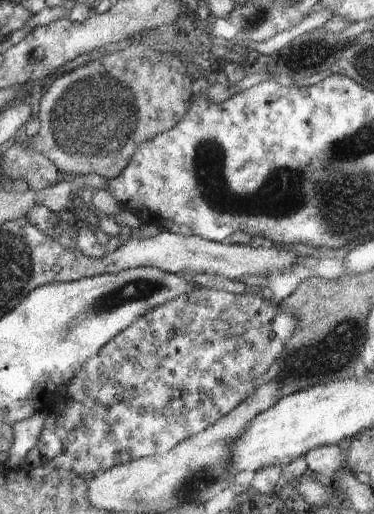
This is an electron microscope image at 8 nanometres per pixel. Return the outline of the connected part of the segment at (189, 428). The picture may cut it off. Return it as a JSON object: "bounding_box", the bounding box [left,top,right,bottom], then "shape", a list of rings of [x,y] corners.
{"bounding_box":[37,287,299,476],"shape":[[[194,287],[189,294],[171,298],[161,306],[150,310],[149,313],[139,317],[133,325],[121,334],[113,338],[109,344],[106,344],[97,356],[91,357],[82,369],[76,374],[66,388],[64,398],[71,398],[71,418],[63,418],[63,410],[50,409],[50,413],[45,420],[44,429],[41,434],[41,440],[37,446],[40,455],[45,458],[44,467],[52,469],[55,472],[75,472],[79,476],[83,474],[96,474],[102,471],[111,470],[115,466],[124,465],[131,461],[138,461],[139,458],[147,458],[165,454],[173,449],[178,442],[185,441],[186,438],[199,434],[226,414],[233,410],[241,401],[245,399],[245,391],[253,387],[255,379],[265,375],[269,366],[279,352],[283,350],[286,342],[289,342],[295,332],[295,326],[299,320],[291,310],[283,310],[275,301],[265,300],[258,290],[249,288],[245,294],[229,294],[223,290]]]}

